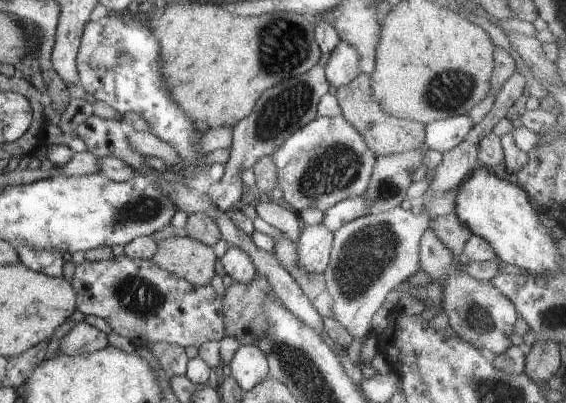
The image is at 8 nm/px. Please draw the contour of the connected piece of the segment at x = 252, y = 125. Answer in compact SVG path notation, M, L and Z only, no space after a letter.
M316 63L308 72L297 77L284 79L266 90L250 112L243 120L233 127L233 140L230 147L230 158L224 165L224 176L219 182L215 182L209 188L209 198L212 204L222 212L228 212L234 206L239 206L244 190L242 187L242 174L262 156L272 155L278 152L284 140L295 134L315 120L320 98L329 92L330 84L325 77L325 65Z

